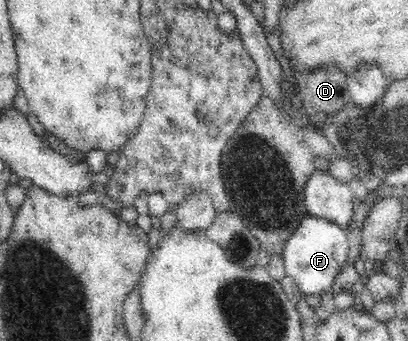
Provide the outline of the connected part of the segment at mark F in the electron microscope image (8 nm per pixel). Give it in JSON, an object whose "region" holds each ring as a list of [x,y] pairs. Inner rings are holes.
{"region":[[[303,216],[296,229],[289,235],[283,249],[285,272],[305,296],[324,293],[331,289],[336,275],[346,263],[349,252],[348,234],[326,218]]]}

